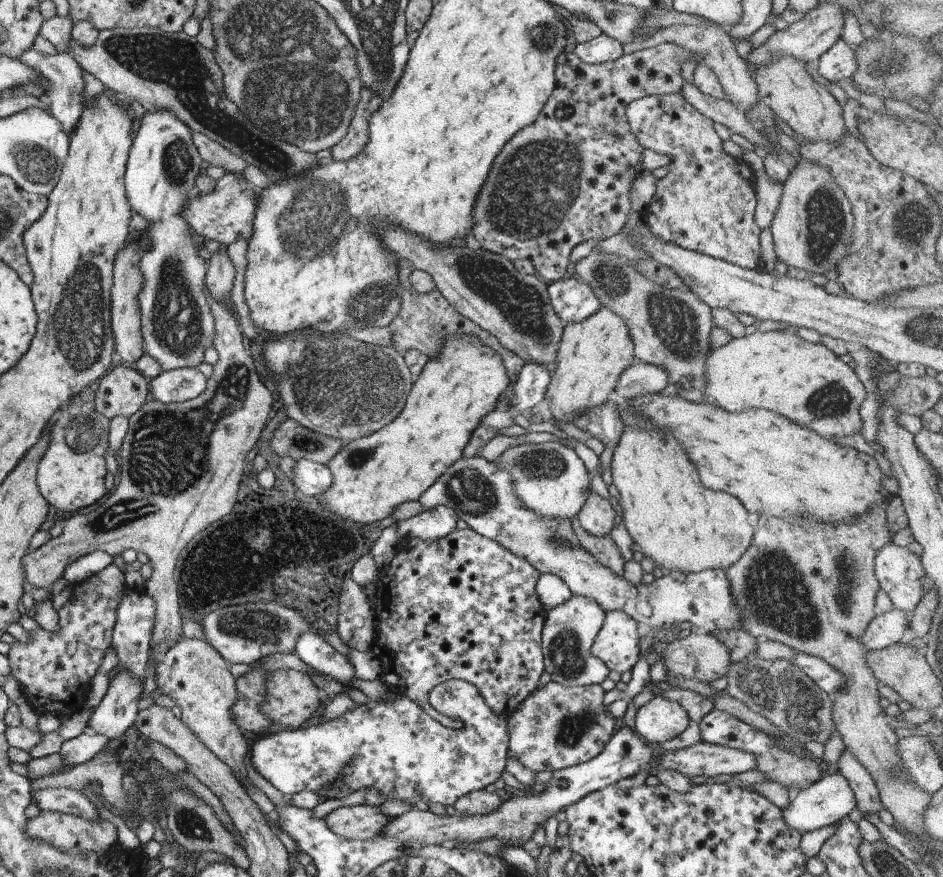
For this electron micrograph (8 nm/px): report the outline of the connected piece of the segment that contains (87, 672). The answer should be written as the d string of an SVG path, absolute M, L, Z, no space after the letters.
M112 563L97 574L73 585L70 599L56 611L57 632L49 632L49 630L37 627L30 631L26 641L15 641L9 646L6 654L11 676L17 680L28 704L37 710L37 714L44 715L52 712L55 716L71 714L71 712L65 712L65 703L74 696L75 710L79 710L83 706L83 696L85 696L85 692L88 692L87 684L97 672L101 658L111 642L112 628L115 624L115 608L117 608L119 600L123 598L124 589L127 588L123 581L123 573Z

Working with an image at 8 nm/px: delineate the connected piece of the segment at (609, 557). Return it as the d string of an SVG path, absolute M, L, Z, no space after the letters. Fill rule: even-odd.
M573 516L573 518L570 519L570 524L573 534L577 536L579 546L581 546L585 552L589 552L589 554L595 558L596 562L599 562L599 564L605 566L605 568L609 568L613 574L622 574L624 566L623 557L609 535L593 536L593 534L585 532L585 530L579 526L577 516Z

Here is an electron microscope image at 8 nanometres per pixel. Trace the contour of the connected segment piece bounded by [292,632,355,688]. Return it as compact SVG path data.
M305 632L297 638L293 654L312 670L326 676L331 676L340 682L344 688L350 687L350 681L355 679L353 665L347 656L341 656L332 646L329 646L316 632Z

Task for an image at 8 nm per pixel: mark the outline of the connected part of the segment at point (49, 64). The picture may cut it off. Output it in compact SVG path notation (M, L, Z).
M29 49L25 50L25 52L21 52L21 54L17 56L17 60L21 62L21 64L39 72L48 80L49 87L44 97L47 110L59 120L61 130L63 130L65 134L70 135L71 132L75 130L75 124L77 124L77 120L79 120L79 116L81 116L83 110L83 100L85 100L83 97L83 68L75 62L75 59L72 58L69 52L57 52L49 56Z

